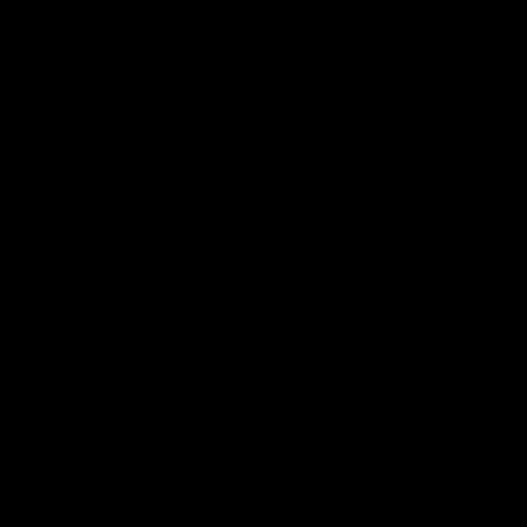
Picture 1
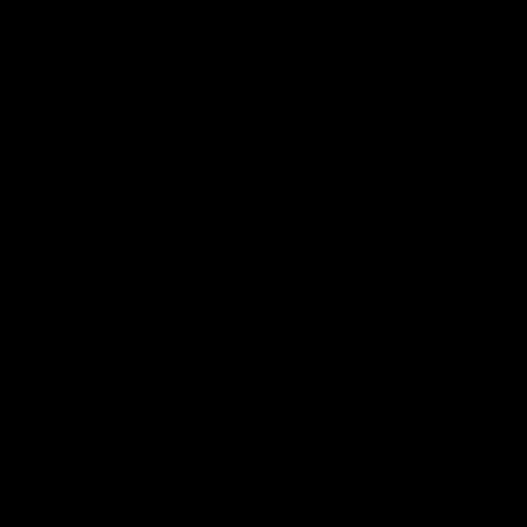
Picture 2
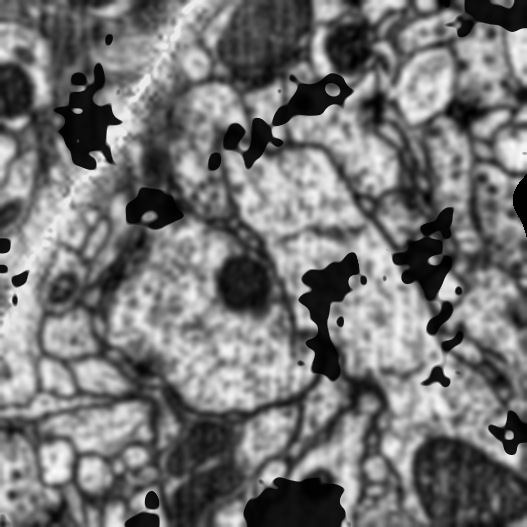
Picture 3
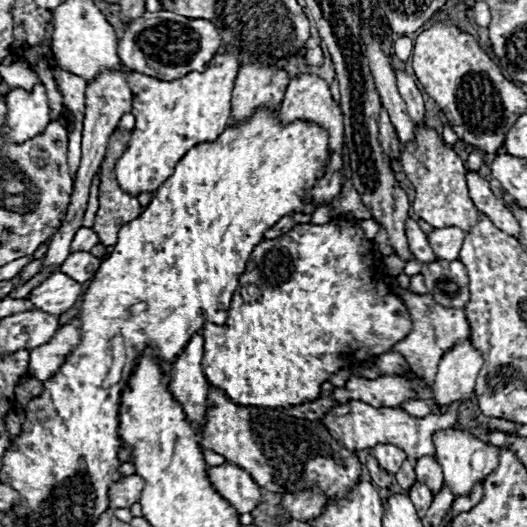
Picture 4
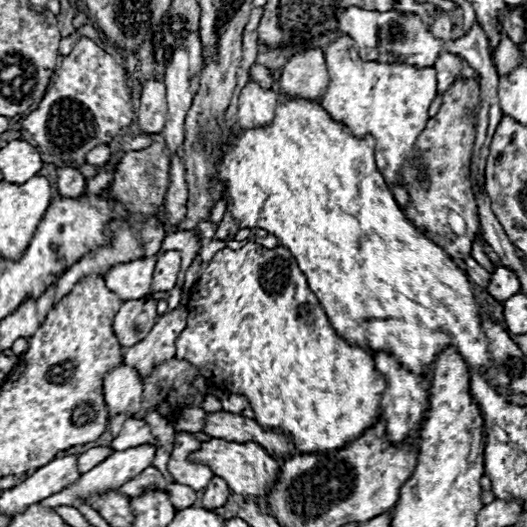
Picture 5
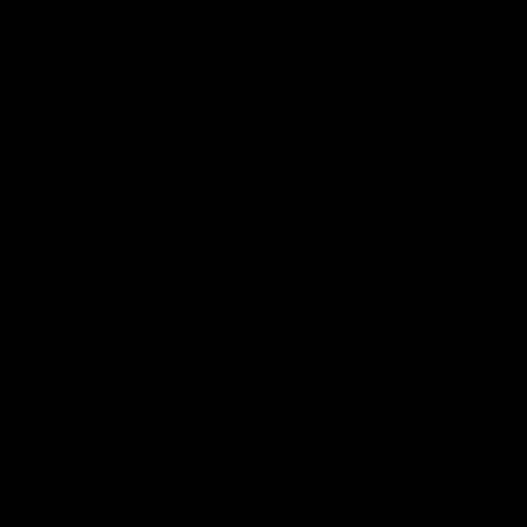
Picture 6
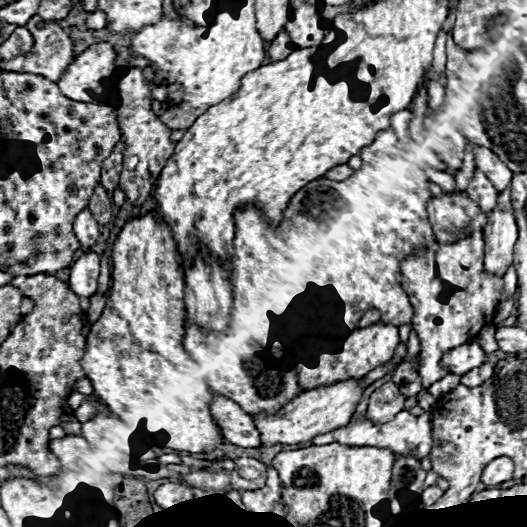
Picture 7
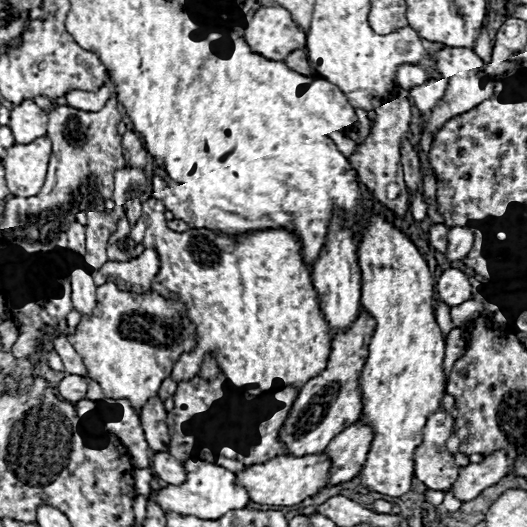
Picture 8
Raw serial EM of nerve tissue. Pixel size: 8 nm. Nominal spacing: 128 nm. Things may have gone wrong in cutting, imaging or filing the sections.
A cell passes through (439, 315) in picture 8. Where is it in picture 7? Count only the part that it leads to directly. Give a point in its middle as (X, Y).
(105, 265)

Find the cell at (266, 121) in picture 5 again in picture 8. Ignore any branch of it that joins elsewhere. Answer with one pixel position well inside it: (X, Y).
(270, 33)

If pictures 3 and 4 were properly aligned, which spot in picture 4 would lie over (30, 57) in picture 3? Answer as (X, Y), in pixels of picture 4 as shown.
(458, 76)

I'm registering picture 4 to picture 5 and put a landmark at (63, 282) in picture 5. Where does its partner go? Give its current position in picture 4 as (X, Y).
(504, 231)

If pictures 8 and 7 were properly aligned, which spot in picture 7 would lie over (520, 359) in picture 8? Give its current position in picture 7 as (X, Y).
(11, 350)

